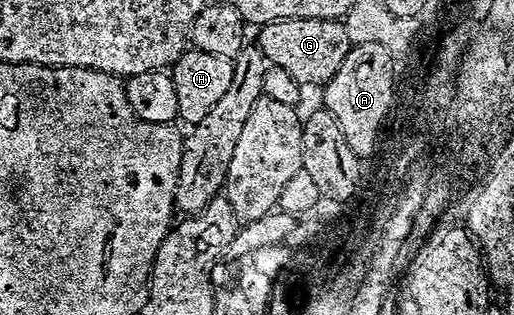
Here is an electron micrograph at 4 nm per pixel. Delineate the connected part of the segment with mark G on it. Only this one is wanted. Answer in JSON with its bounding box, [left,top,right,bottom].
[255,20,351,88]

